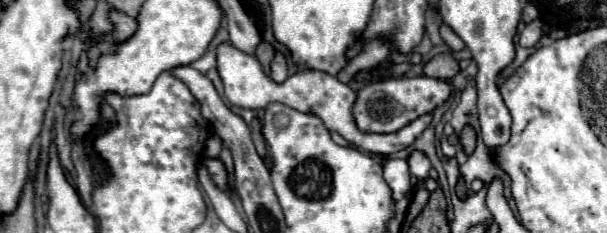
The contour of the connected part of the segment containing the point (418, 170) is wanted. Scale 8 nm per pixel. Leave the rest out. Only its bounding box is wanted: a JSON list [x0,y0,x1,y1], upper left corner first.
[408,151,430,179]

